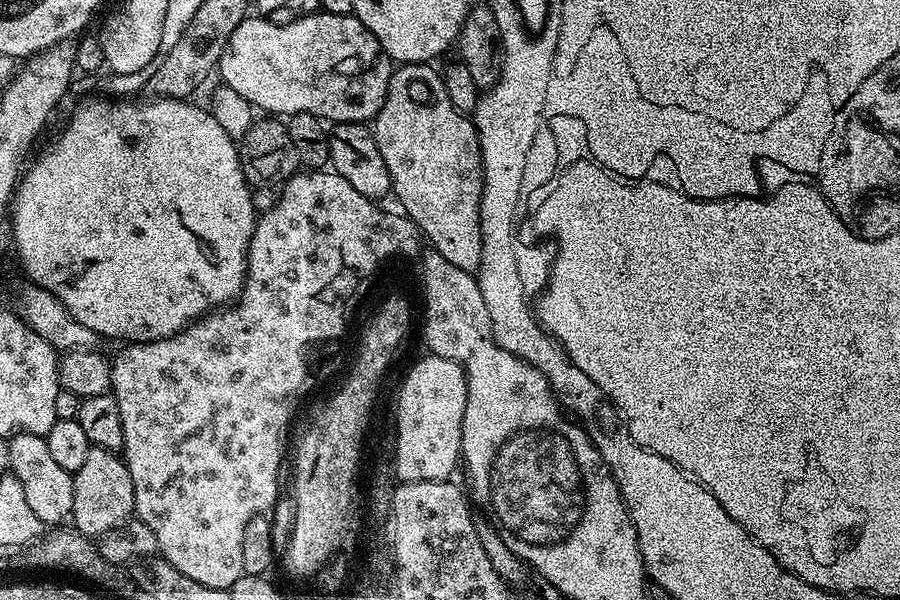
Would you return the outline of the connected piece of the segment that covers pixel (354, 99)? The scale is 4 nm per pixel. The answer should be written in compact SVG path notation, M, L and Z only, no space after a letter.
M317 10L310 15L304 15L300 19L295 19L294 22L280 24L270 22L258 14L252 14L244 18L242 22L234 28L234 33L230 34L229 41L226 42L226 47L222 50L222 56L217 64L218 76L221 76L221 83L228 87L244 101L253 106L255 109L266 111L263 113L272 116L289 116L294 113L310 113L316 117L332 123L332 124L350 124L350 123L365 123L371 121L377 114L385 101L386 90L389 88L389 78L392 76L394 66L388 55L382 50L381 44L370 30L366 29L364 23L361 22L354 14L346 15L330 14L323 10Z

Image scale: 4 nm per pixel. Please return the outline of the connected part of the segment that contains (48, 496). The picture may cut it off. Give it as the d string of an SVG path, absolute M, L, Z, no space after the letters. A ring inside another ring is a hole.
M18 432L7 441L7 446L7 467L10 469L11 475L16 476L18 482L22 482L22 490L26 490L26 502L29 504L30 510L34 510L34 514L39 518L41 525L56 526L61 523L59 520L67 521L72 515L72 503L74 502L74 490L72 489L73 473L67 472L58 466L57 462L54 462L45 437L35 436L29 432Z

